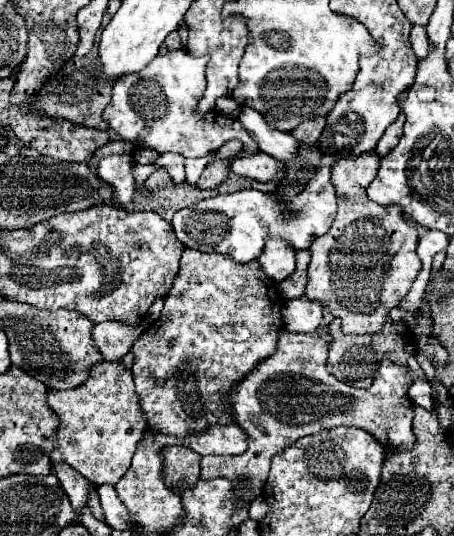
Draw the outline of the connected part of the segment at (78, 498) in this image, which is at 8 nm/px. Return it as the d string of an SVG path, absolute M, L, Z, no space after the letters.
M52 463L52 473L58 477L62 489L70 497L72 509L78 513L88 505L88 495L90 495L90 485L78 471L66 467L66 463Z

